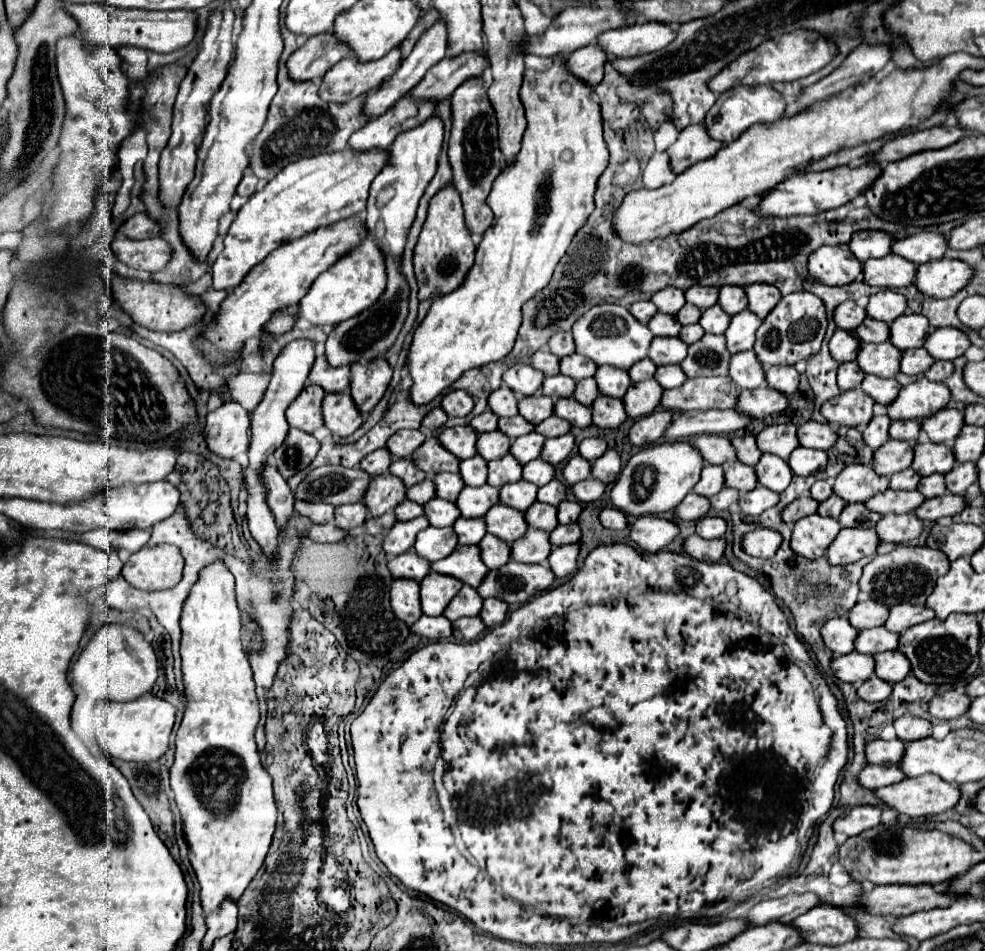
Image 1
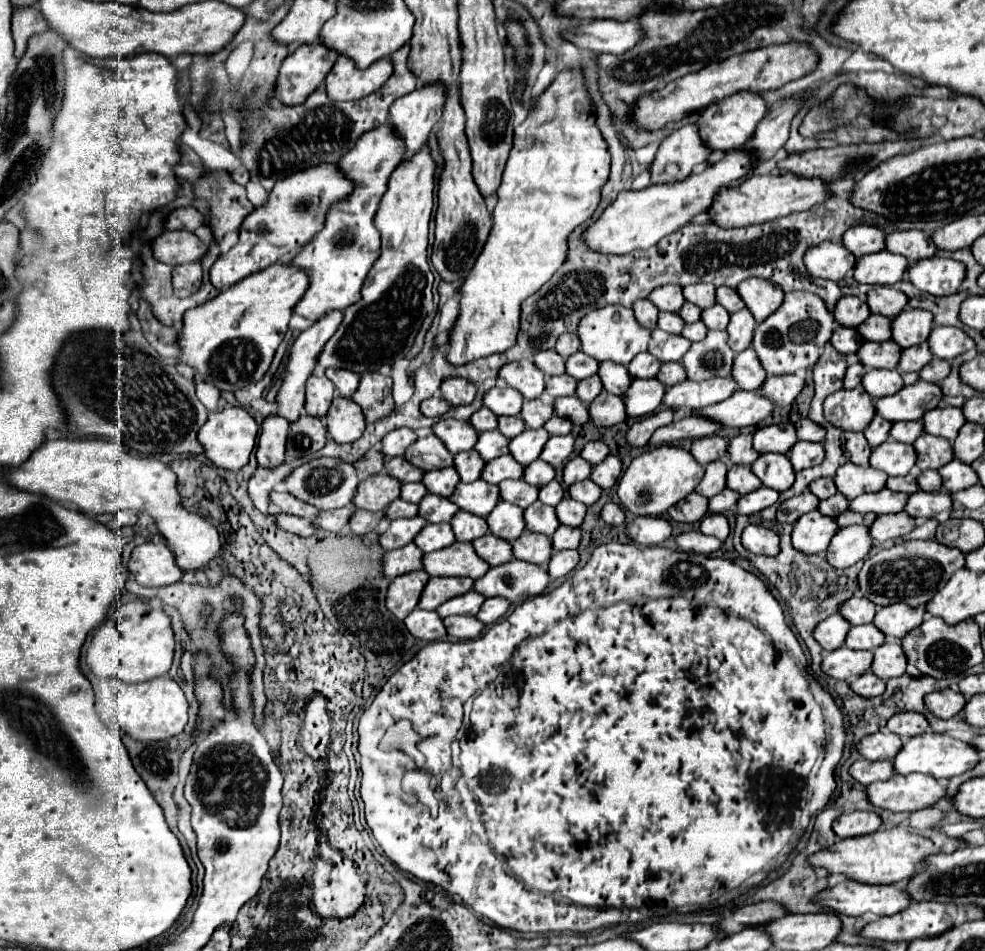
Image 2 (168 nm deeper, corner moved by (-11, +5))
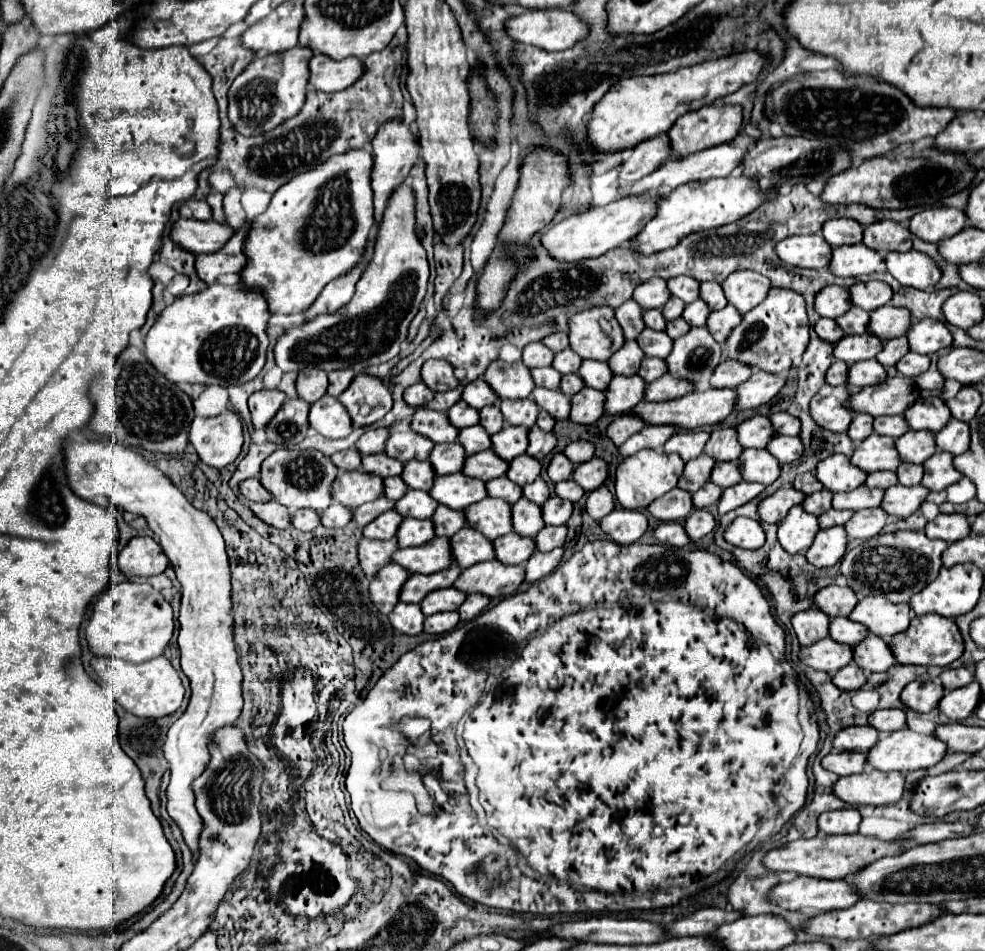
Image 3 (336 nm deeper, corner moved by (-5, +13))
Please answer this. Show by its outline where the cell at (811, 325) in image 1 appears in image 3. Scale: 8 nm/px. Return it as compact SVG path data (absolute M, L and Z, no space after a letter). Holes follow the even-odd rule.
M772 287L768 291L768 297L758 307L742 315L740 325L736 325L734 331L728 335L726 339L728 355L726 357L738 363L744 363L748 367L758 367L762 371L780 375L800 361L802 353L808 347L808 339L810 339L808 331L810 327L808 327L804 299L790 289Z

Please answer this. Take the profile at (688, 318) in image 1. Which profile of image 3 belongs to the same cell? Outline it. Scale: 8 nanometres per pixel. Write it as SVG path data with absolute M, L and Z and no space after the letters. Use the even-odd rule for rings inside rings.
M670 297L670 299L666 301L666 305L662 307L662 315L666 317L666 321L674 321L674 319L678 319L678 317L682 315L684 307L686 307L686 305L684 305L680 299Z

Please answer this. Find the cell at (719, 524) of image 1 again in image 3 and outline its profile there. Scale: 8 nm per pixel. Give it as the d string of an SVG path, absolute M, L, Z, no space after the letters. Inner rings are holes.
M694 509L684 523L684 529L690 541L698 541L700 537L708 535L714 529L714 517L706 509Z

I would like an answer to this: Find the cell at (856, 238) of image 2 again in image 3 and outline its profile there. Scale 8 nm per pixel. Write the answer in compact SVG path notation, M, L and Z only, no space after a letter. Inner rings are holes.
M828 219L822 225L822 235L830 247L856 245L862 241L862 227L854 219Z

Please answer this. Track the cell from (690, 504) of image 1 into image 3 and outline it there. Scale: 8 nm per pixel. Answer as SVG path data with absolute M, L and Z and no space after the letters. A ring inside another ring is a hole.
M674 489L668 491L666 495L658 497L654 503L650 503L648 513L658 519L658 521L678 521L678 519L686 519L692 511L692 503L690 503L690 493L682 491L682 489Z

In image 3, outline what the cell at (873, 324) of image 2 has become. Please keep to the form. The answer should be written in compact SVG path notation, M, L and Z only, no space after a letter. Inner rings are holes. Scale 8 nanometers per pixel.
M852 307L848 313L844 313L842 317L836 319L836 323L842 327L842 331L846 335L860 335L866 333L866 323L868 323L870 315L858 307Z

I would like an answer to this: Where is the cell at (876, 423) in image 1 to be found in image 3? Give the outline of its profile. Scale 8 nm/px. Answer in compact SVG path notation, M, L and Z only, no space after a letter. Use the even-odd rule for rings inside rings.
M854 415L850 427L848 427L848 437L852 439L854 445L862 443L870 433L872 433L872 415Z

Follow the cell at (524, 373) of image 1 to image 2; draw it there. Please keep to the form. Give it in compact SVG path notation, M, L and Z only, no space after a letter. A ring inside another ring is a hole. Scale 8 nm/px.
M528 359L506 363L500 369L498 377L502 377L510 387L518 389L524 395L524 399L536 399L544 393L546 375Z

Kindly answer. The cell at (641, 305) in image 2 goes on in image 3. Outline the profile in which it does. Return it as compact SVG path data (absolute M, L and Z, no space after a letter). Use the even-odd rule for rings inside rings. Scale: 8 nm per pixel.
M632 299L626 301L622 307L614 309L614 317L620 323L626 339L636 339L642 333L642 329L646 327L644 319L642 319L642 311L644 309L636 307L636 303Z

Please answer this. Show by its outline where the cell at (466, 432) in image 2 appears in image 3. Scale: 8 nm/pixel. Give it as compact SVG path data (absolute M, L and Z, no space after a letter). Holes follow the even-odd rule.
M426 407L418 409L412 415L410 429L428 437L434 443L454 443L458 439L458 429L446 419L446 413L430 411Z

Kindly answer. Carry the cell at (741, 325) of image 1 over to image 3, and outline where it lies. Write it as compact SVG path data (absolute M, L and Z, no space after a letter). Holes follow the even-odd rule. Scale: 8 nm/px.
M726 305L724 309L720 311L712 311L708 315L708 321L706 321L706 329L710 331L710 335L718 341L718 343L724 343L726 341L726 335L730 335L730 331L734 329L734 325L738 325L742 319L742 315L736 311L736 307L732 305Z

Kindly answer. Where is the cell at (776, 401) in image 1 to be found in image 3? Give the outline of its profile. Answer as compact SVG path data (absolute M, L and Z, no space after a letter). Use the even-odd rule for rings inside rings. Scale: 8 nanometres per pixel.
M706 389L706 391L692 391L684 397L672 399L672 401L662 401L662 403L650 403L650 401L640 401L636 407L630 409L630 415L636 415L648 425L674 425L676 429L696 429L704 425L718 425L724 421L734 407L734 391L732 389Z

